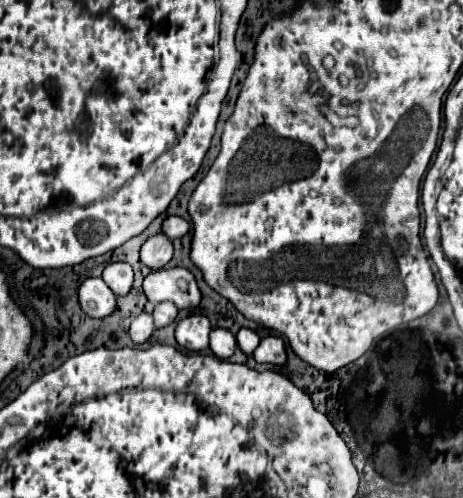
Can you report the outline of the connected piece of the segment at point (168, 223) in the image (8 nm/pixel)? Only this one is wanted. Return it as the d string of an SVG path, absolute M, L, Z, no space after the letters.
M168 217L164 221L164 227L162 231L170 237L170 239L178 239L178 237L184 237L188 231L190 231L190 223L182 217Z

